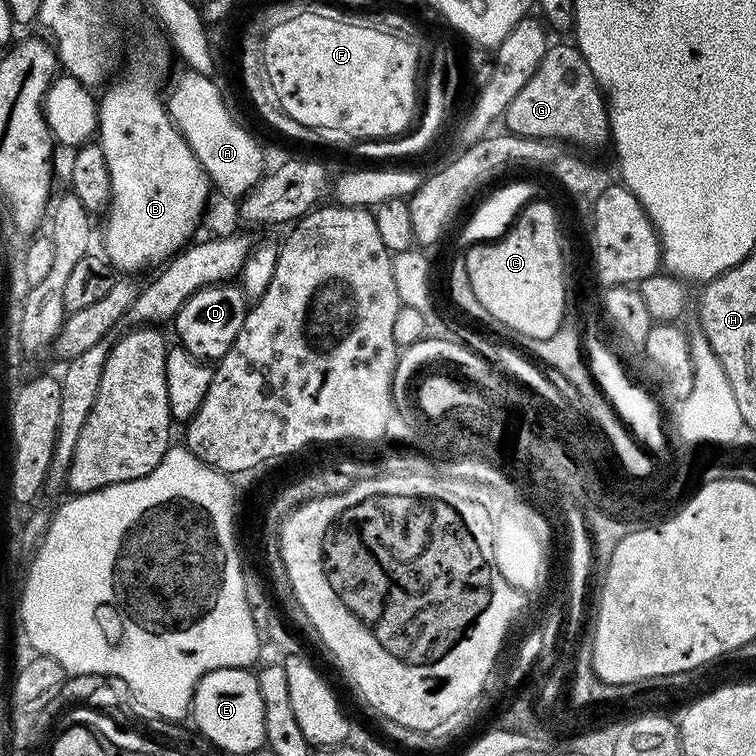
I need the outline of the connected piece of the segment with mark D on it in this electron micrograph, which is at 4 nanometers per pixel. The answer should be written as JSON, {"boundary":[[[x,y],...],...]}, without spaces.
{"boundary":[[[236,282],[211,284],[198,290],[178,310],[174,327],[179,347],[193,352],[199,360],[218,362],[234,346],[234,338],[238,338],[238,330],[242,330],[242,322],[246,322],[246,314],[250,301],[244,295],[243,287]]]}

